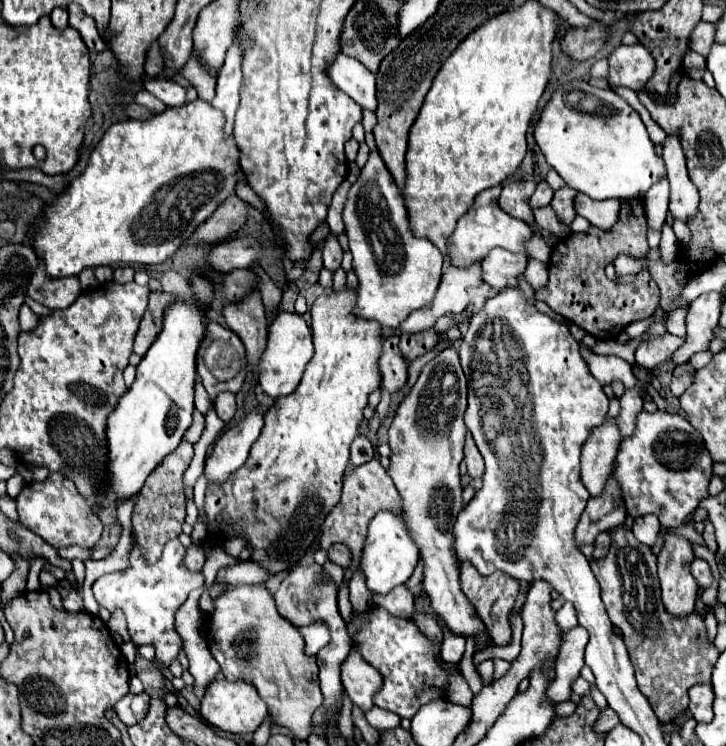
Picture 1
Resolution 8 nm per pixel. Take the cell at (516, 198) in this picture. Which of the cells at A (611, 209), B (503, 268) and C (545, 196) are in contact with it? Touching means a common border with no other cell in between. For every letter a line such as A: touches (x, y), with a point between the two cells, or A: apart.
A: apart
B: apart
C: touches (530, 197)

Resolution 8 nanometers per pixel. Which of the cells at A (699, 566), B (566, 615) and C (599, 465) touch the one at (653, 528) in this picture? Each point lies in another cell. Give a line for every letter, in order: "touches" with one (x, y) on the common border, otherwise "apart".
A: apart
B: apart
C: apart

